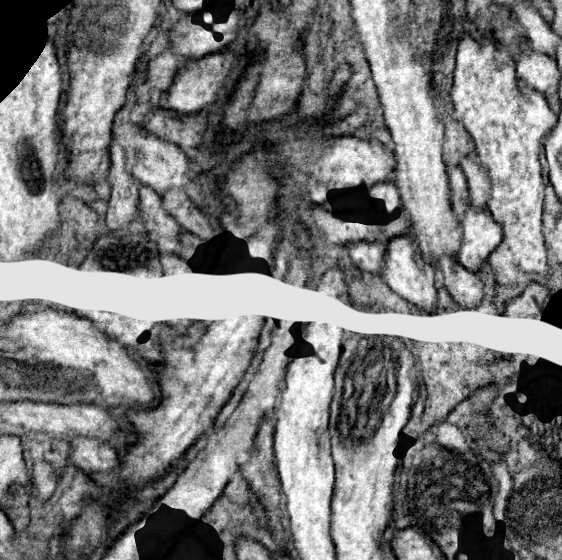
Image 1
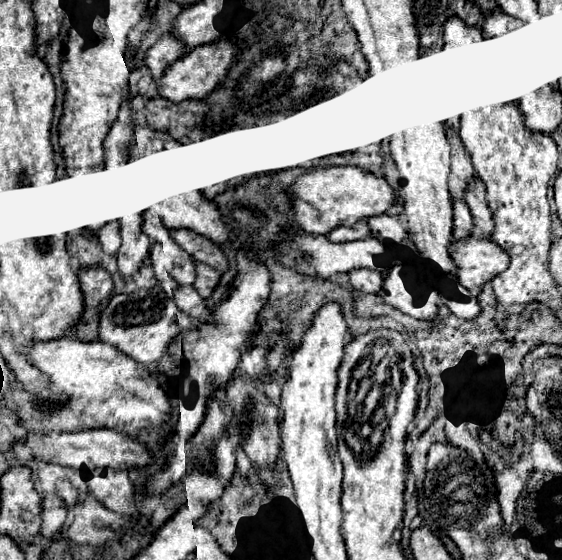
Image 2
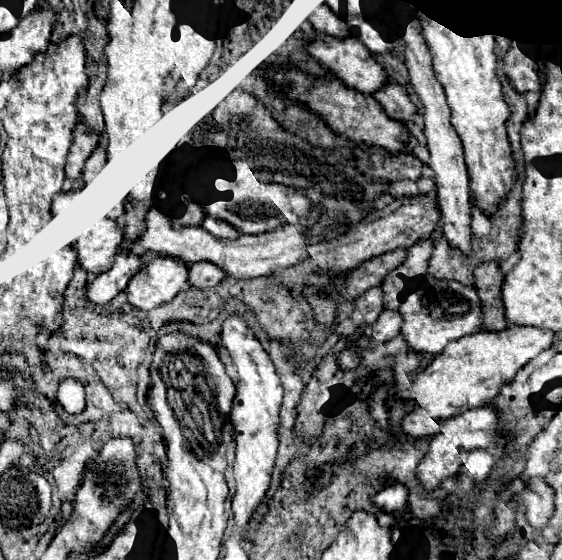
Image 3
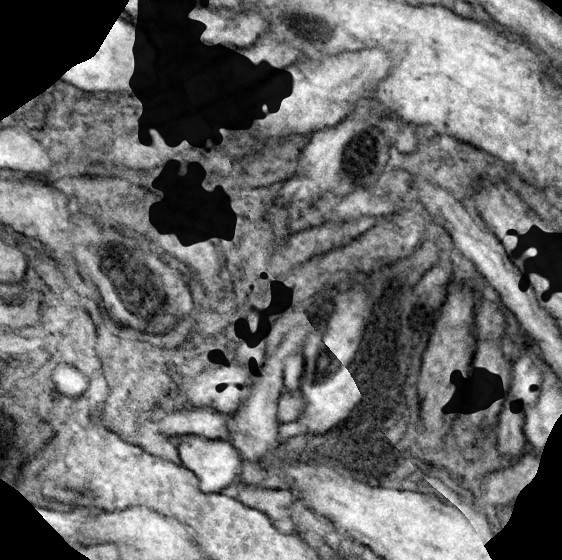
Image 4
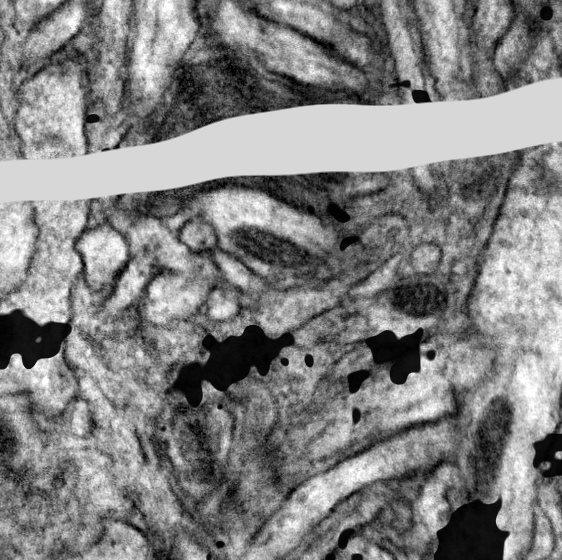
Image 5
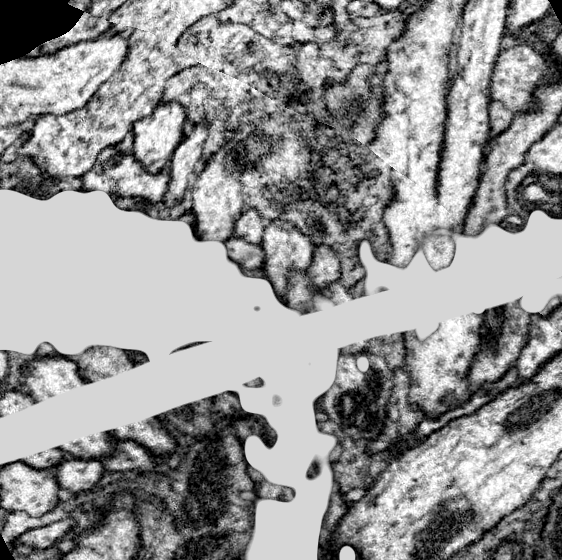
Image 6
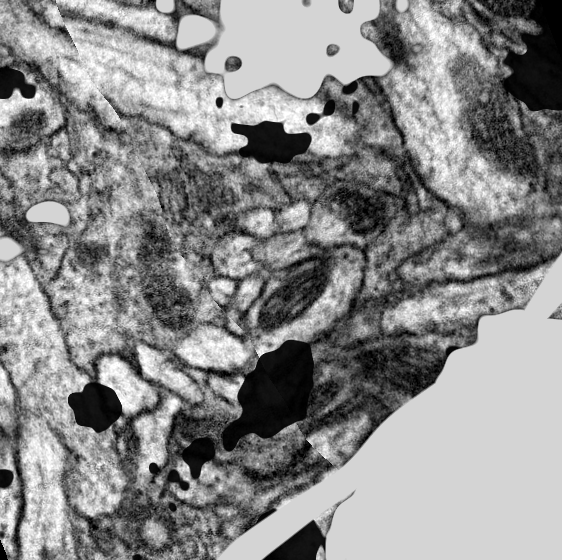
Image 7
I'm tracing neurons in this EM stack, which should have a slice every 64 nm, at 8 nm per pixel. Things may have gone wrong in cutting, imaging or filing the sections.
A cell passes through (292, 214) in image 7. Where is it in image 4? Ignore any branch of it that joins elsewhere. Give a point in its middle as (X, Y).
(294, 189)

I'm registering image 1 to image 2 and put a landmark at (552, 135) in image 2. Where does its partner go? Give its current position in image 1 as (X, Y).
(545, 94)

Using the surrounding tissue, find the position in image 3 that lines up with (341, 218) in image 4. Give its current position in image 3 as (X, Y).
(380, 280)

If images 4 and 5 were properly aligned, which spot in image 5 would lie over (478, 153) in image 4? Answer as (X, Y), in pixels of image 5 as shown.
(497, 202)

